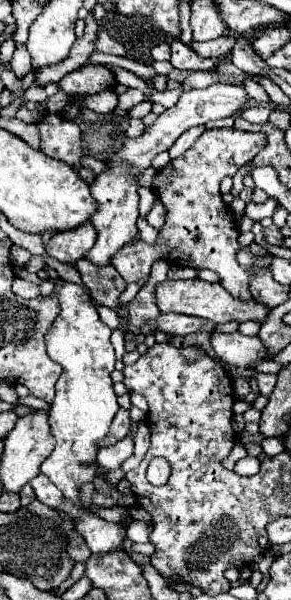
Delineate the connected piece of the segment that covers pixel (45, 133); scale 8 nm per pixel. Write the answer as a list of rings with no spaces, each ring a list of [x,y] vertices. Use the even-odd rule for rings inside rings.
[[[44,112],[36,126],[40,130],[40,150],[46,156],[74,166],[74,170],[80,174],[80,178],[86,180],[86,184],[92,184],[96,180],[96,174],[90,168],[82,166],[82,130],[76,122],[66,120],[54,112]]]

